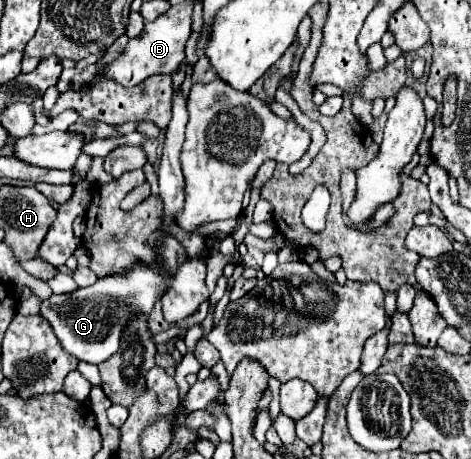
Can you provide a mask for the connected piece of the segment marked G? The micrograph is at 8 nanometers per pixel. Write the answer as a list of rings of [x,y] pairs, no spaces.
[[[136,263],[128,271],[128,275],[112,275],[112,277],[98,279],[94,285],[84,287],[84,289],[78,289],[78,291],[74,291],[70,295],[52,295],[50,299],[42,301],[42,313],[40,315],[50,321],[56,337],[60,339],[62,347],[68,353],[76,355],[80,361],[98,365],[98,363],[106,361],[110,355],[114,355],[118,351],[122,329],[124,329],[126,321],[132,317],[132,313],[150,313],[152,311],[152,305],[156,303],[156,299],[160,299],[166,293],[166,289],[170,287],[170,283],[172,283],[172,277],[166,279],[164,275],[160,275],[158,265],[144,267],[144,265]]]

